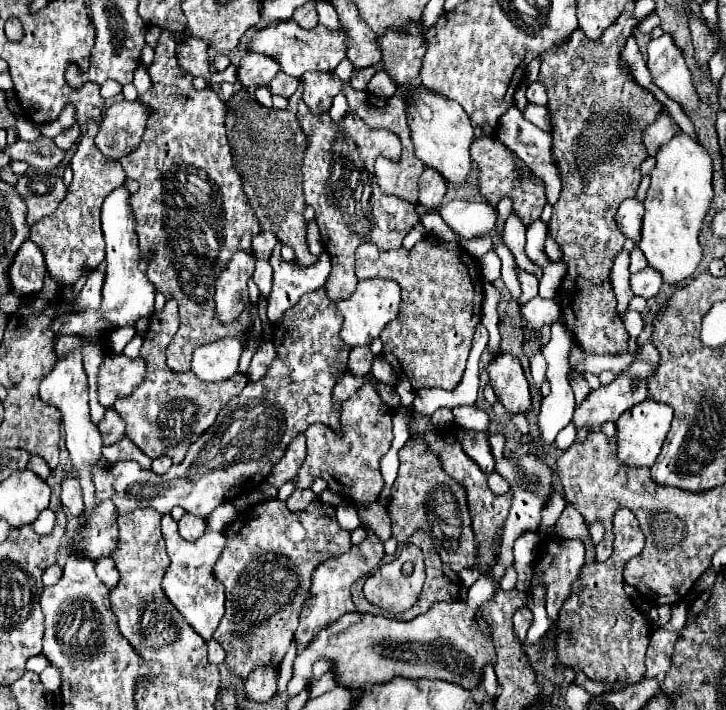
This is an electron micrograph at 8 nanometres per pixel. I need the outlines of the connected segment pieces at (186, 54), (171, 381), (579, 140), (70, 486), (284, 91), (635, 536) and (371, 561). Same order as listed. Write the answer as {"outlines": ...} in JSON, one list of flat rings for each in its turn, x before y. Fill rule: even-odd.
{"outlines":[[[188,36,184,44,178,44,176,54,184,70,192,72,192,76,204,78,210,84,212,66,210,66,210,56,208,56,208,44,204,44,204,40,196,40]],[[168,300,160,312,150,316,150,328,144,334,142,356,148,358,148,376,144,384,136,388,136,394,116,400,114,408,126,422,126,436,150,458,158,458,166,454,178,464,188,446,200,432,208,430,216,420,216,414,228,404,231,398,238,396,248,383,245,374,222,382,202,382,192,372,172,372,166,364,166,344,178,330,178,304,176,300]],[[624,12,620,18,602,32,598,40,590,40,584,32,574,30,572,36,558,48,550,48,542,54,542,66,538,80,548,92,548,110,552,120,552,158,562,178,562,192,554,204,550,220,550,236,562,250,562,262,568,266,560,288,560,310,564,326,572,332,576,344,590,354,620,354,628,352,628,332,616,310,616,296,610,282,610,270,614,258,622,252,624,234,618,228,614,216,620,202,634,196,640,186,640,164,648,158,642,136,644,128,652,124,662,112,664,104,654,94,642,88,622,62,622,50,628,36,638,22,632,14]],[[64,478,62,480,60,500,62,500,62,506,66,508,66,512,70,512,72,516,80,516,80,512,84,510,84,504,82,504,80,482,76,478]],[[278,72,276,78,272,78,272,82,270,82,268,86,270,86,272,94,278,94,278,96,284,96,284,98,290,98,290,96,296,92,298,84,300,84,298,78,292,78,292,76,284,74,284,72]],[[628,510,614,514,614,552,606,562,594,562,584,566,576,592,568,598,558,618,556,656,564,666,580,668,588,678,606,682,612,688,632,686,644,680,646,650,652,638,652,624,644,612,640,612,632,598,624,594,624,564,644,550,646,538,638,520],[576,596,580,604,576,604],[588,606,588,608,584,608]],[[368,530,368,538,358,544,358,546,352,546,346,554,338,556,338,558,328,558,326,562,322,562,314,574,312,574,312,586,310,586,310,596,304,604,304,610,300,612,300,624,294,632,294,642,296,642,296,650,298,654,304,652,304,648,310,646,312,638,316,638,316,634,324,628,328,628,330,624,334,624,338,618,342,618,344,614,350,614,350,612,356,612,354,608,354,602,352,602,352,596,350,596,350,586,370,574,372,570,378,568,378,562,382,560,384,556,384,546,382,542]]]}

